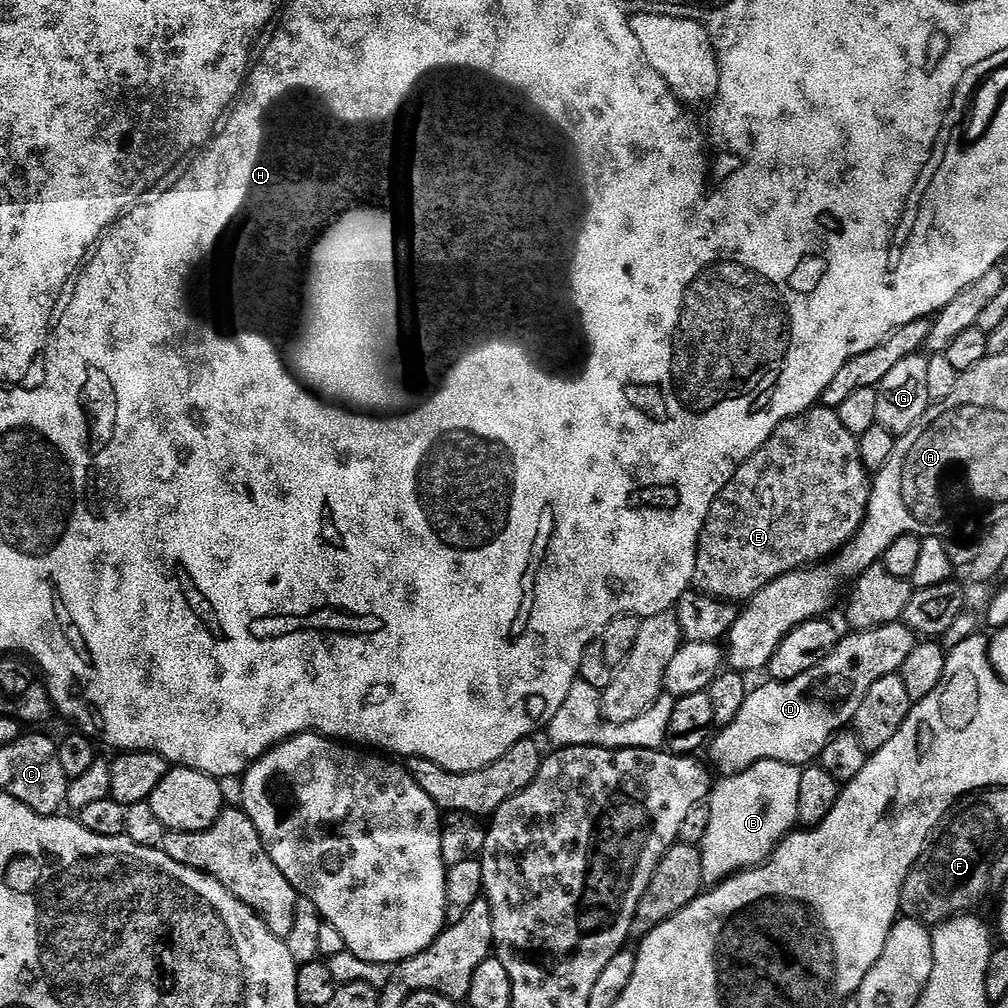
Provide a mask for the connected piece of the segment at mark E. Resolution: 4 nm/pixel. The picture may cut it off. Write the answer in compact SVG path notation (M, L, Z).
M813 406L801 416L790 418L782 422L770 434L770 438L762 447L739 470L734 474L732 481L714 498L710 506L710 514L704 523L704 529L698 542L698 558L696 559L695 587L704 592L707 596L713 596L716 600L726 600L729 602L747 602L752 599L758 590L762 590L770 582L782 578L791 572L798 572L802 568L815 566L827 561L836 555L841 548L845 548L856 536L856 532L864 525L864 518L868 514L868 499L872 489L870 487L870 473L864 467L860 457L860 441L846 426L842 426L842 418L838 418L835 408L825 408L823 406Z

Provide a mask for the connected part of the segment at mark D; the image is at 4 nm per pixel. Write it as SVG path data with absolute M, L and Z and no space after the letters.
M902 622L887 624L881 628L871 628L865 632L853 631L848 635L852 636L845 635L840 643L836 645L836 649L833 650L821 664L814 666L814 670L806 670L806 674L802 674L793 680L767 682L768 684L762 685L761 688L753 687L751 691L749 691L746 702L742 702L742 710L738 710L738 718L734 718L734 722L723 725L723 727L713 735L710 741L710 749L712 748L712 760L710 759L710 764L717 773L719 773L718 771L724 772L720 774L723 774L725 777L737 776L739 772L746 771L749 766L757 764L760 760L777 760L778 762L786 762L787 764L794 764L797 766L807 766L813 763L813 761L819 757L821 750L826 746L828 739L838 732L845 731L845 729L855 721L858 706L862 706L862 698L866 698L866 690L870 690L870 686L874 686L874 682L878 682L878 678L897 675L902 666L902 662L906 662L906 658L910 658L910 654L914 651L918 643L916 633L910 631Z

